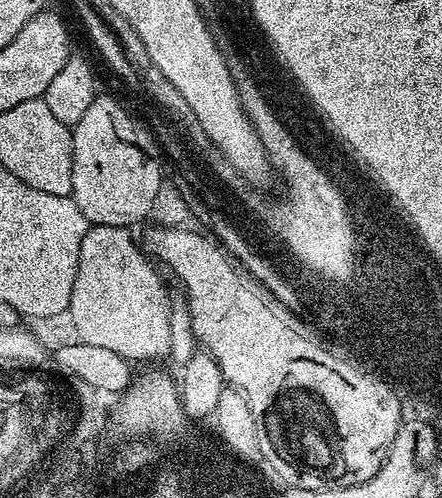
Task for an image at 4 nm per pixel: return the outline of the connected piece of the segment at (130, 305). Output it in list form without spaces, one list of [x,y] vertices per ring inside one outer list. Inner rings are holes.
[[[91,225],[87,227],[83,243],[80,244],[80,263],[77,264],[77,272],[75,283],[72,288],[72,297],[69,300],[69,308],[67,310],[68,319],[70,318],[72,326],[77,334],[76,338],[92,347],[111,349],[116,352],[121,358],[129,362],[136,362],[136,360],[144,360],[142,362],[156,362],[170,353],[170,324],[172,314],[172,304],[164,284],[156,272],[157,267],[151,262],[146,252],[141,248],[137,237],[133,236],[134,232],[129,227],[118,225]]]

